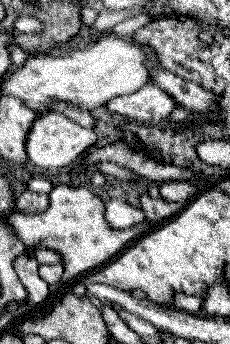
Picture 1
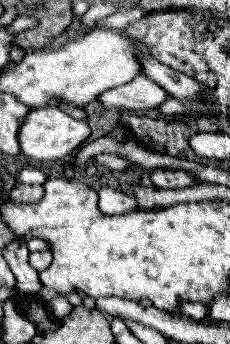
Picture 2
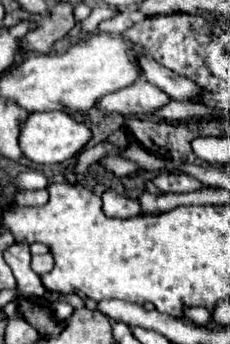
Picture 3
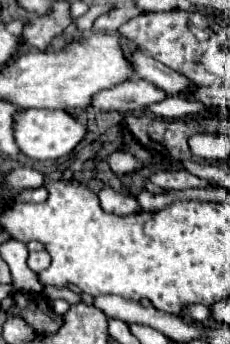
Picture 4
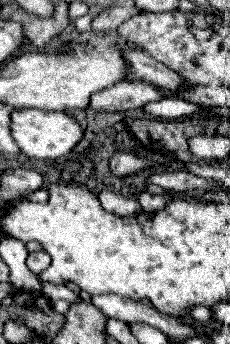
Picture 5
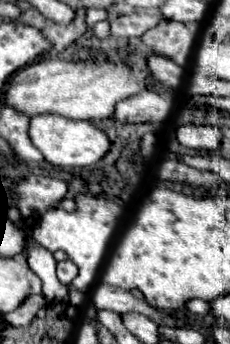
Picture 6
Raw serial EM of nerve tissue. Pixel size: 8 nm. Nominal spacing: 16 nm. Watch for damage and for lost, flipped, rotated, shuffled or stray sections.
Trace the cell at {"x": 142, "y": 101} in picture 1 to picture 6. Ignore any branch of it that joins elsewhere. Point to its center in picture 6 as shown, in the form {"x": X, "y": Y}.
{"x": 156, "y": 108}

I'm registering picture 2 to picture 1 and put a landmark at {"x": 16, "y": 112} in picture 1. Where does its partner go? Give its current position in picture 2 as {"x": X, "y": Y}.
{"x": 12, "y": 106}

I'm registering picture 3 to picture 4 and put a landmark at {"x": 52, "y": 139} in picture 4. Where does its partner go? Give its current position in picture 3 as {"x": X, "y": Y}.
{"x": 55, "y": 143}

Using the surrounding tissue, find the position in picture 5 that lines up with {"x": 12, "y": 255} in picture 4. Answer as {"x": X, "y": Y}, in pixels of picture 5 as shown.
{"x": 12, "y": 255}

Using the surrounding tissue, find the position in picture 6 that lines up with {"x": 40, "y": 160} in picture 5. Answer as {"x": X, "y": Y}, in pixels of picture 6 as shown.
{"x": 65, "y": 168}

